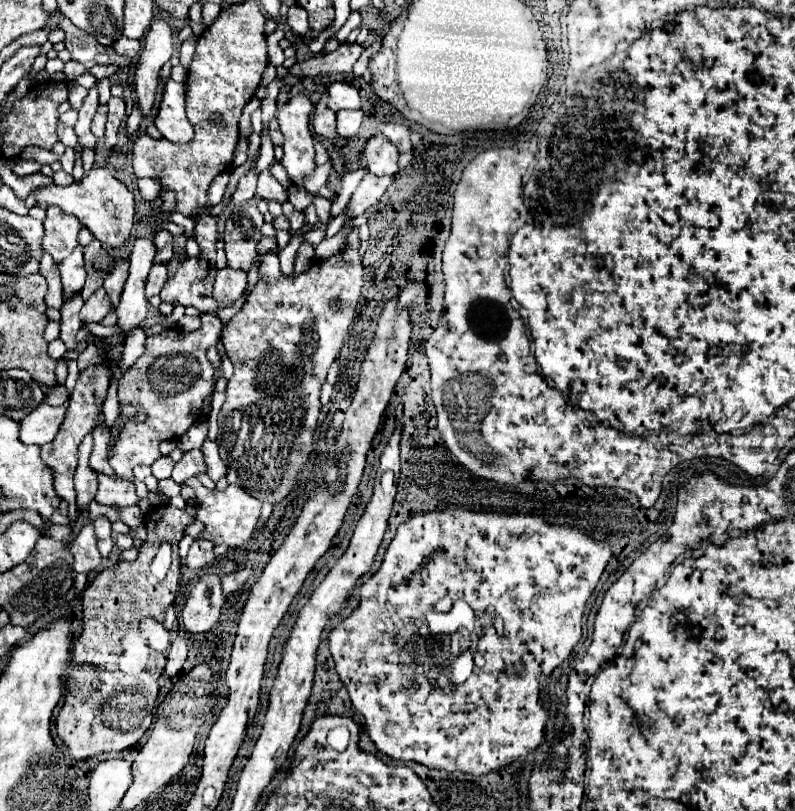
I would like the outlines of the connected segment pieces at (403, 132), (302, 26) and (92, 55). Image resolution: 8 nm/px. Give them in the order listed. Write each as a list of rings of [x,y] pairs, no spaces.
[[[380,124],[378,126],[378,134],[382,134],[384,138],[388,138],[392,144],[398,146],[400,152],[408,152],[412,150],[412,144],[410,144],[410,130],[406,126],[400,126],[400,124]]]
[[[298,4],[290,6],[286,22],[288,22],[288,26],[290,26],[292,32],[296,32],[296,34],[308,34],[308,16],[306,16],[306,10],[302,6],[298,6]]]
[[[60,18],[58,26],[66,32],[66,48],[72,54],[72,60],[84,64],[88,70],[96,64],[116,64],[116,66],[130,66],[132,60],[124,60],[122,56],[114,54],[112,48],[102,46],[94,40],[94,36],[88,36],[88,32],[76,28],[68,18]]]

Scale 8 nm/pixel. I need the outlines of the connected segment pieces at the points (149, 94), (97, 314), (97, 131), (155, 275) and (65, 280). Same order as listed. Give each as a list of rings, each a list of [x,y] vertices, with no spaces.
[[[158,18],[150,24],[142,54],[136,62],[134,84],[136,94],[140,98],[140,110],[146,116],[152,108],[156,86],[158,86],[158,72],[164,62],[172,58],[172,26]]]
[[[98,288],[82,306],[80,310],[80,318],[88,320],[88,322],[100,322],[108,312],[112,310],[110,298],[106,298],[104,288]]]
[[[100,106],[98,108],[98,112],[96,112],[96,116],[94,116],[94,120],[92,120],[92,134],[100,140],[102,136],[104,136],[104,124],[106,124],[106,112],[108,112],[108,108],[106,106]]]
[[[156,264],[150,274],[148,274],[148,280],[146,280],[146,298],[150,296],[156,296],[160,292],[160,288],[164,286],[164,282],[168,280],[168,270],[164,264]]]
[[[78,246],[62,264],[60,264],[60,276],[62,276],[62,290],[64,298],[70,300],[76,296],[84,286],[84,260],[82,260],[82,246]]]

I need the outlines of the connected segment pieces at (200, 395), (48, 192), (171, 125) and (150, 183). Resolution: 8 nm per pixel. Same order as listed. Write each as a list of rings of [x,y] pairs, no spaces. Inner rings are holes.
[[[202,314],[202,326],[196,332],[184,332],[182,328],[166,328],[158,334],[146,338],[146,350],[136,360],[136,364],[120,378],[118,400],[134,404],[134,408],[144,408],[148,420],[137,424],[135,416],[127,420],[114,446],[114,456],[110,466],[120,478],[134,480],[132,468],[138,464],[150,466],[162,454],[159,445],[162,440],[174,440],[182,436],[204,410],[206,400],[214,392],[214,366],[206,358],[206,348],[218,344],[222,332],[222,322],[214,314]]]
[[[92,168],[90,174],[80,184],[70,186],[42,186],[34,190],[38,206],[58,206],[66,214],[76,216],[92,234],[96,240],[112,246],[122,248],[126,240],[130,238],[130,230],[134,224],[134,194],[116,180],[108,168]]]
[[[168,80],[154,124],[160,130],[160,134],[170,142],[188,142],[194,136],[192,124],[188,122],[184,112],[184,98],[184,84]]]
[[[138,179],[138,190],[140,190],[142,200],[146,202],[154,202],[160,196],[160,186],[154,180]]]

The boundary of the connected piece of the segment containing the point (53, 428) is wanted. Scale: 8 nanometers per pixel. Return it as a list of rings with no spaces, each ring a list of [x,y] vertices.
[[[42,402],[38,408],[34,408],[26,418],[20,420],[20,442],[22,444],[48,444],[58,434],[58,428],[64,420],[66,406],[50,406]]]

